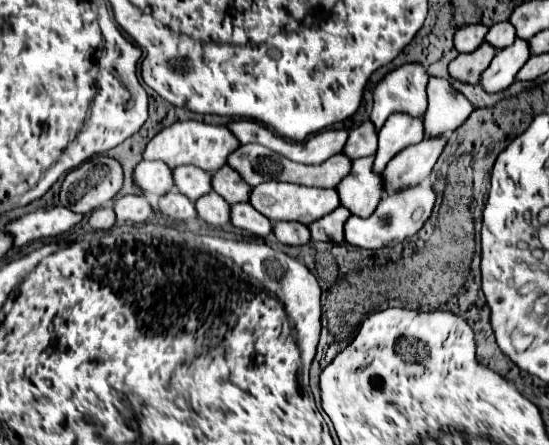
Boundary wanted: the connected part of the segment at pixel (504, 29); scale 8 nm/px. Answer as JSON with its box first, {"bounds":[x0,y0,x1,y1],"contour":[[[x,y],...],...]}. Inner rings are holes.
{"bounds":[485,22,515,50],"contour":[[[497,22],[497,24],[491,26],[491,30],[489,30],[489,34],[485,38],[487,38],[489,44],[493,44],[495,48],[501,50],[501,48],[513,44],[515,32],[513,32],[513,26],[509,22]]]}

